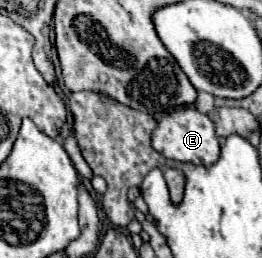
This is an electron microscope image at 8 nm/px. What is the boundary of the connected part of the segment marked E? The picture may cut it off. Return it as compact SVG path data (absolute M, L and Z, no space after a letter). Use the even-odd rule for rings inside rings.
M192 105L178 107L176 111L172 111L170 115L160 119L158 127L152 133L152 147L166 159L188 161L194 165L212 165L220 157L220 145L218 145L218 137L214 133L214 123L210 121L208 115L200 113Z

